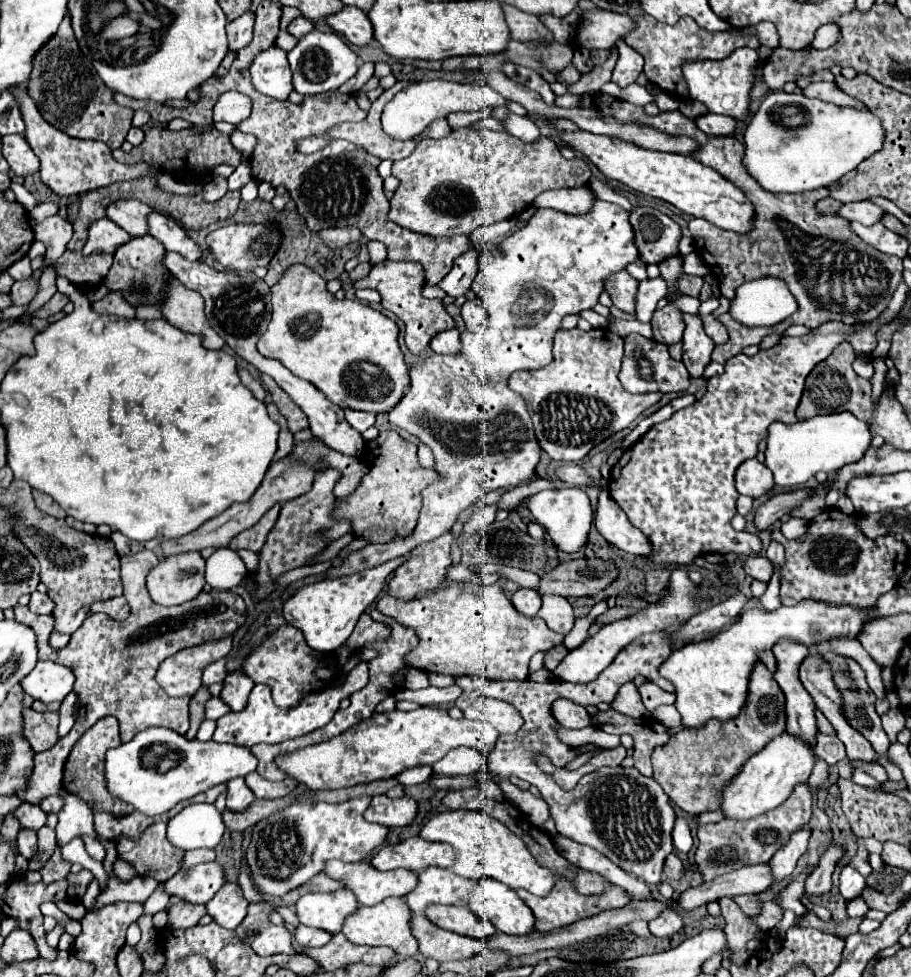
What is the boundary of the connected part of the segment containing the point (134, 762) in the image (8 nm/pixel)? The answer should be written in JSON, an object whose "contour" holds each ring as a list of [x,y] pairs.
{"contour":[[[152,728],[136,734],[128,744],[108,750],[106,782],[110,794],[132,804],[146,816],[156,816],[216,784],[228,782],[236,776],[246,776],[254,772],[256,766],[258,760],[248,748],[218,744],[214,740],[190,742],[168,728]]]}

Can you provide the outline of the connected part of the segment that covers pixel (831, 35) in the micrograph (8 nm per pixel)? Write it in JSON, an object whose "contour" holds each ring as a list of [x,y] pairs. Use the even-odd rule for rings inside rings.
{"contour":[[[826,24],[826,26],[820,26],[820,30],[816,30],[816,38],[812,40],[810,46],[816,48],[816,50],[826,50],[836,42],[836,38],[838,38],[836,26]]]}

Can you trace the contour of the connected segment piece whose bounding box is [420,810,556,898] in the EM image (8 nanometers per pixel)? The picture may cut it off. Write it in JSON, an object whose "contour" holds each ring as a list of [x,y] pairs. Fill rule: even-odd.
{"contour":[[[454,810],[454,812],[442,812],[428,820],[428,824],[422,828],[420,836],[430,842],[446,842],[456,852],[456,864],[452,866],[452,872],[470,880],[480,878],[492,878],[502,884],[506,884],[512,890],[528,890],[536,896],[548,896],[556,876],[550,868],[536,862],[528,846],[520,836],[516,836],[510,828],[500,824],[498,820],[492,820],[484,816],[482,812],[470,812],[470,810]]]}

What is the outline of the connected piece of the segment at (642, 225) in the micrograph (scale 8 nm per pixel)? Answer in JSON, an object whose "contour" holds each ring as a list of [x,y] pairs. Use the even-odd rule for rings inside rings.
{"contour":[[[640,206],[632,210],[630,224],[634,228],[640,260],[646,264],[660,264],[678,254],[682,230],[666,214],[650,206]]]}

